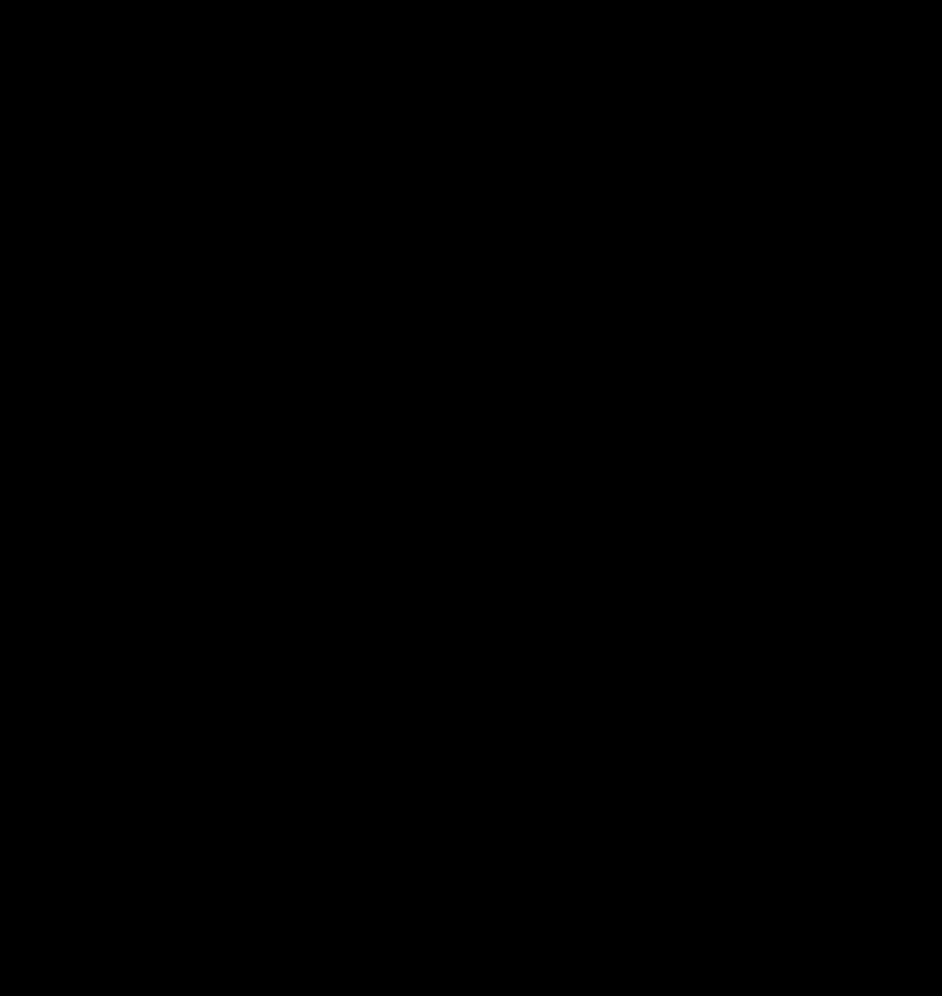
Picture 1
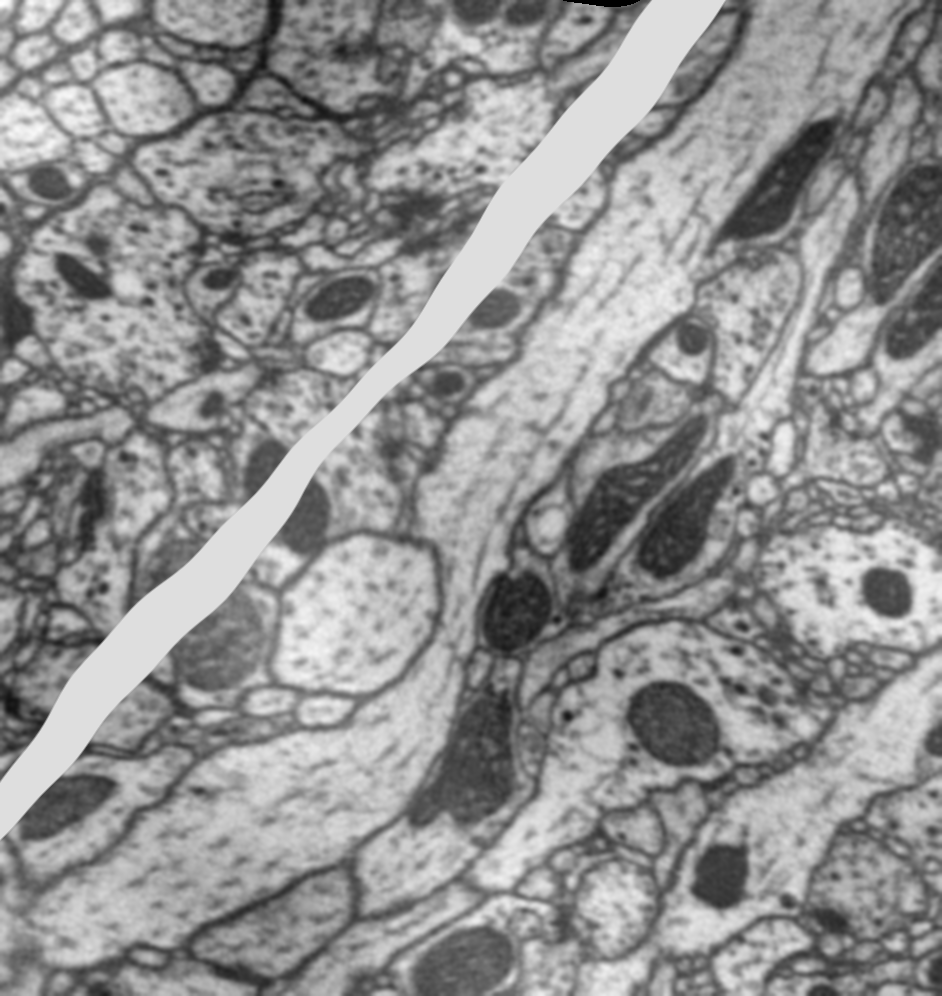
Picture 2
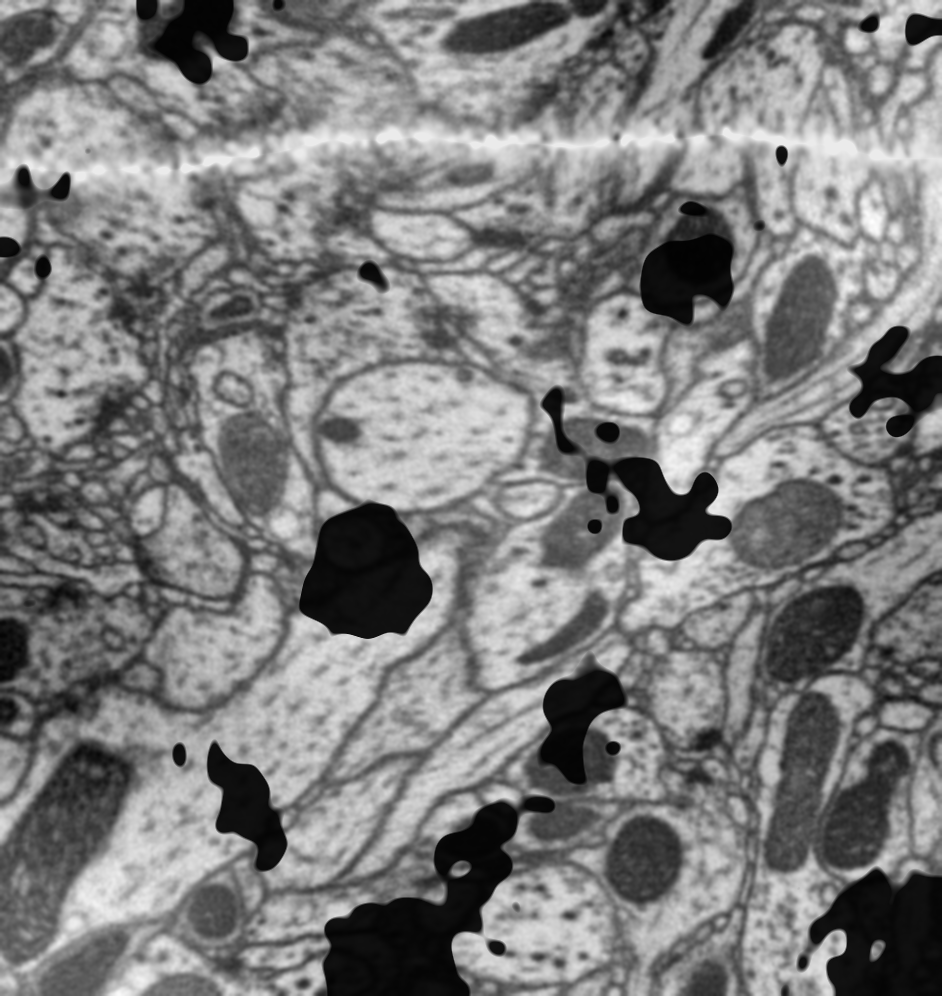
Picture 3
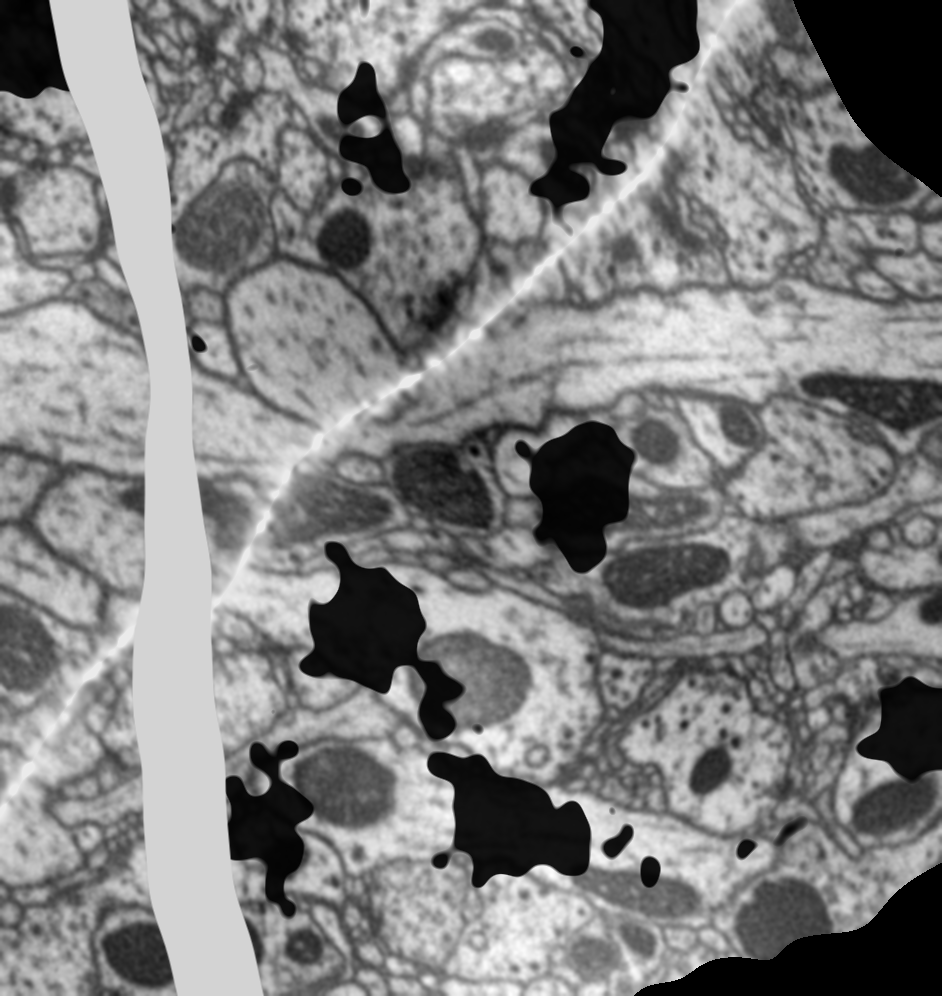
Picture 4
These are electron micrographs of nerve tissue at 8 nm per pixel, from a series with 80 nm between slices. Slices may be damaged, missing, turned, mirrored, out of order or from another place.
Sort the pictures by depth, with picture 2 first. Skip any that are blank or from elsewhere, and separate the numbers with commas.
2, 4, 3

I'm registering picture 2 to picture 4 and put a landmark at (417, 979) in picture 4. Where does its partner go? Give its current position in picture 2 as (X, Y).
(923, 933)

